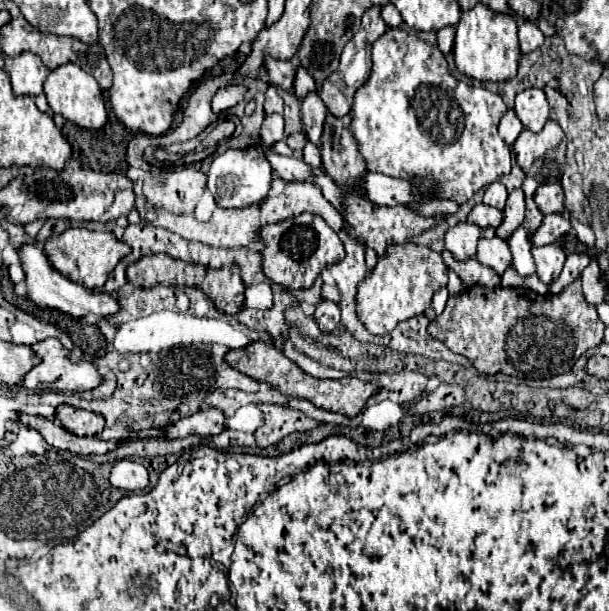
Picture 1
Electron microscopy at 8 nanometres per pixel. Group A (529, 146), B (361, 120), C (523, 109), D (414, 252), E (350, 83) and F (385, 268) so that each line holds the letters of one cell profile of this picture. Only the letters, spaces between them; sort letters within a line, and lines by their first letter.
A
B
C
D F
E

